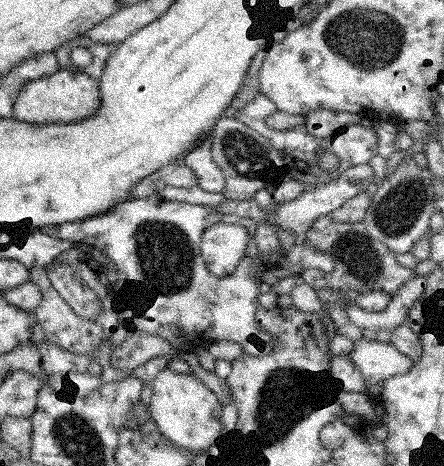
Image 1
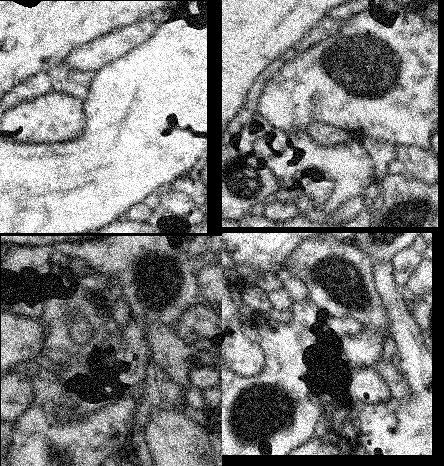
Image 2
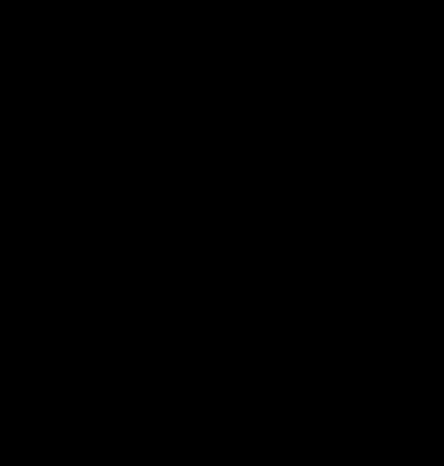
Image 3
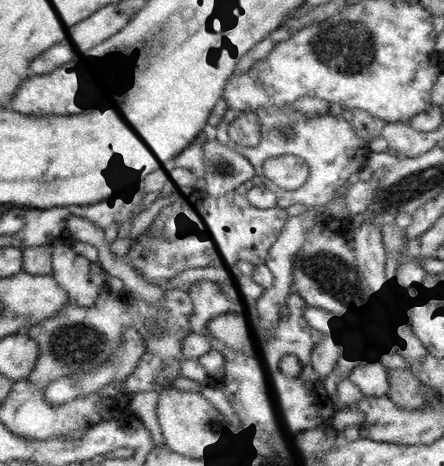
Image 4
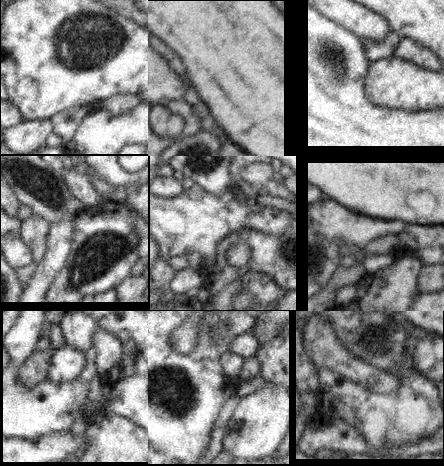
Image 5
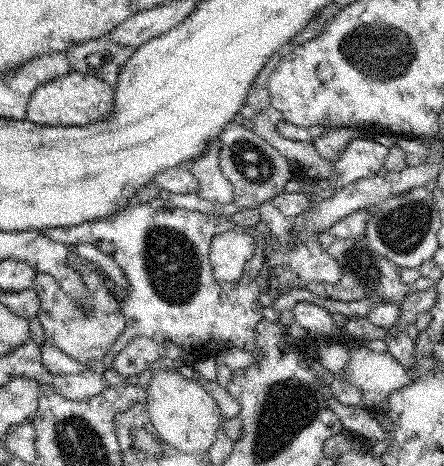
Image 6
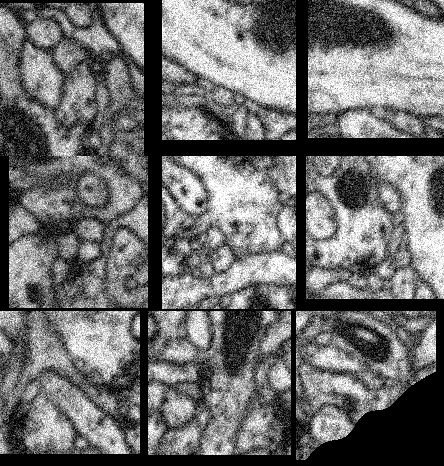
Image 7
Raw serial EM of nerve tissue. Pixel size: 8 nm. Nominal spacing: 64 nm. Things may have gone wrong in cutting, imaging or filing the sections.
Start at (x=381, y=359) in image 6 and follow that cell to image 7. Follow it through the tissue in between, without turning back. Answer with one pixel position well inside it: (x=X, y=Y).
(x=178, y=409)

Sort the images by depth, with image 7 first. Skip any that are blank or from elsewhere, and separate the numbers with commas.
7, 4, 5, 2, 1, 6

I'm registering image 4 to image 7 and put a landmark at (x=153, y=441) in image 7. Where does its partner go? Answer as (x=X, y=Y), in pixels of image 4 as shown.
(x=393, y=419)

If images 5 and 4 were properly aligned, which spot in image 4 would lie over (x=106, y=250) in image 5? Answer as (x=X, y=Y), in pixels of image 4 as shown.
(x=321, y=268)

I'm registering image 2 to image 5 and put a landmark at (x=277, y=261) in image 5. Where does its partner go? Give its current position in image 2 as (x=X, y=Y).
(x=176, y=292)

